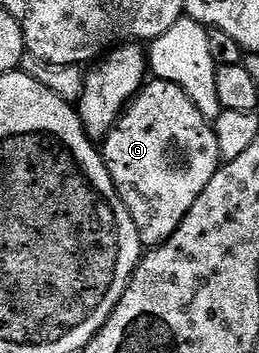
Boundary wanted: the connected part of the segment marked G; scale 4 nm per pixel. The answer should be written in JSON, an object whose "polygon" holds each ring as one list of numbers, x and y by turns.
{"polygon":[[151,78,130,100,126,110,101,140,100,150,116,193,120,201,124,201,132,217,132,225,146,249,159,247,168,241,168,237,172,237,172,233,176,233,188,209,196,205,196,197,204,193,204,185,208,185,217,173,222,159,211,120,202,116,178,85,155,78]]}

